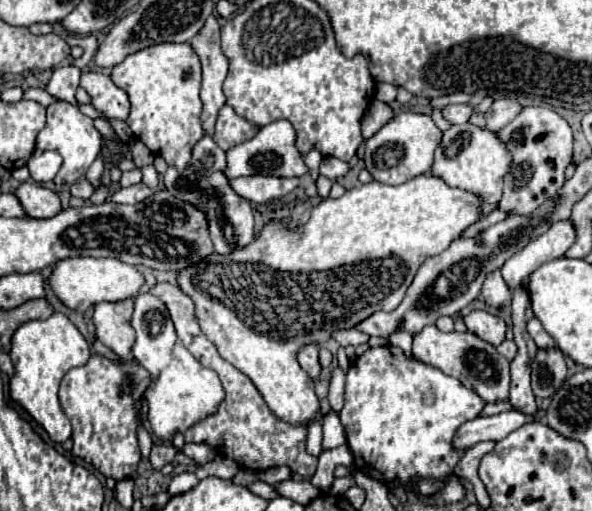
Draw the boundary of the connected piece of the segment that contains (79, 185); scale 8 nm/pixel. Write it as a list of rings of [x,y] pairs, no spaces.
[[[76,182],[71,186],[71,194],[73,196],[79,196],[79,198],[83,198],[83,200],[87,200],[91,194],[93,194],[93,184],[89,184],[89,182]]]

